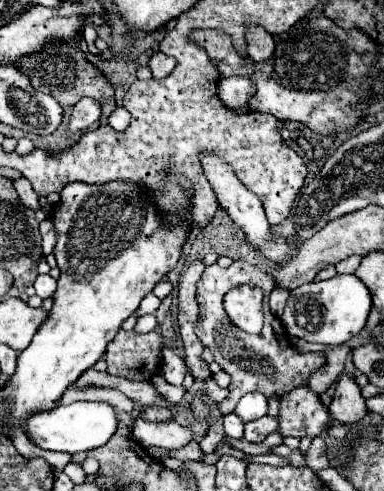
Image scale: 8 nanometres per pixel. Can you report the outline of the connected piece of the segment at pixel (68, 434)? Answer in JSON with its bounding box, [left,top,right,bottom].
[25,402,117,452]

